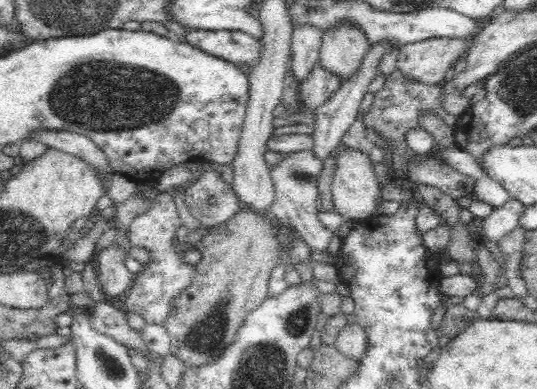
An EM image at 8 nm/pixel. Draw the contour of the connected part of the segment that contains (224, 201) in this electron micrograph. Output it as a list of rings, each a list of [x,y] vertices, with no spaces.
[[[209,169],[201,173],[197,180],[192,181],[183,191],[184,201],[190,213],[199,219],[201,225],[210,228],[231,219],[242,207],[237,192],[233,190],[232,184],[223,180],[223,177],[215,170]]]

